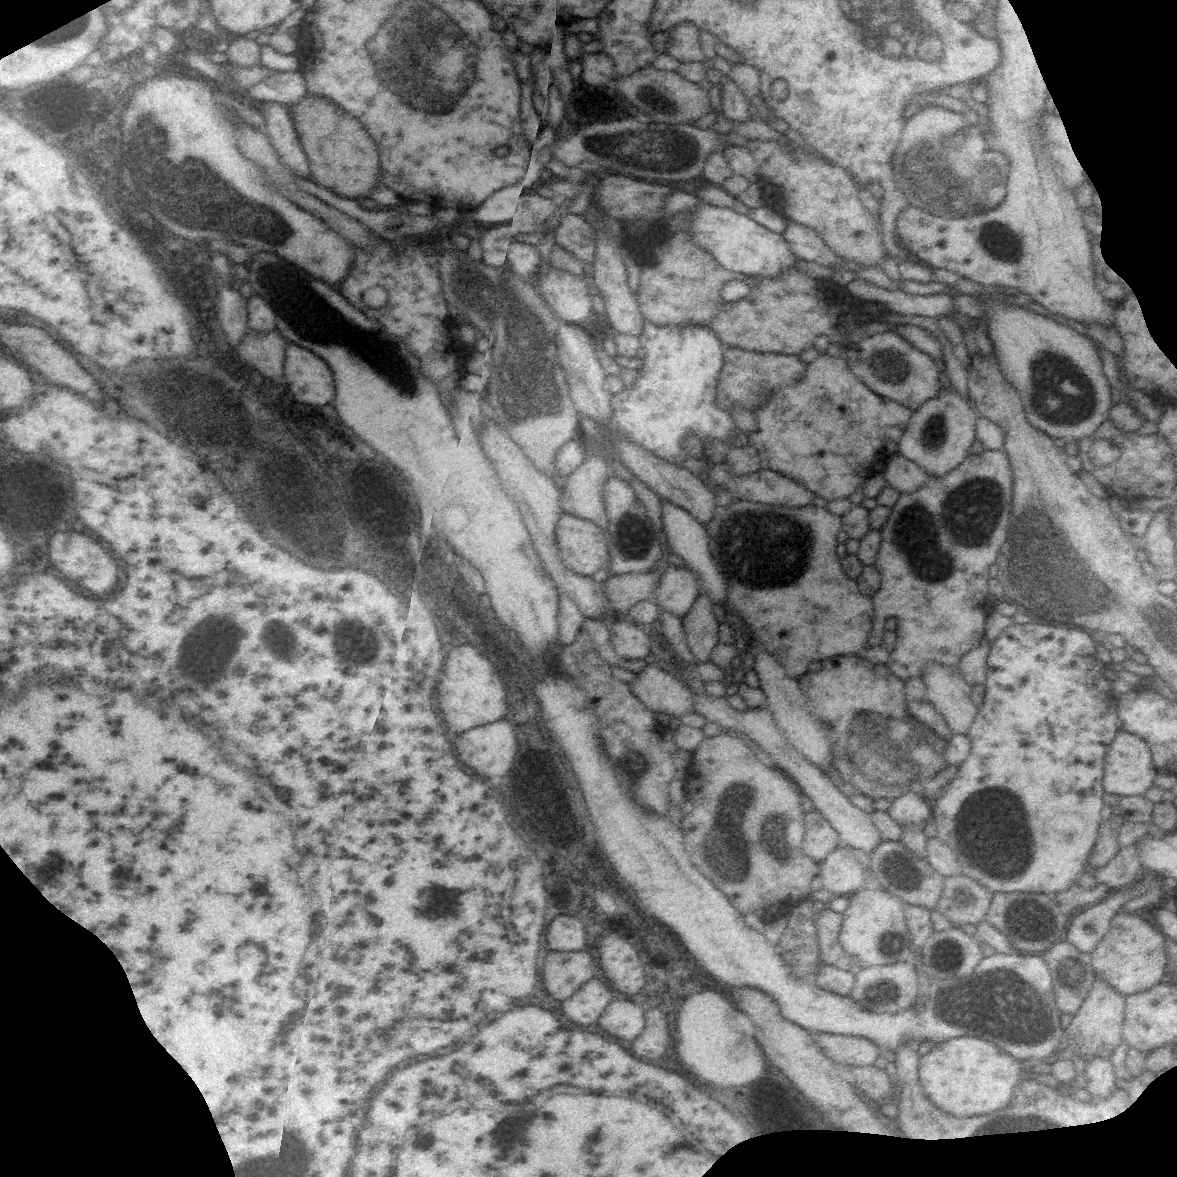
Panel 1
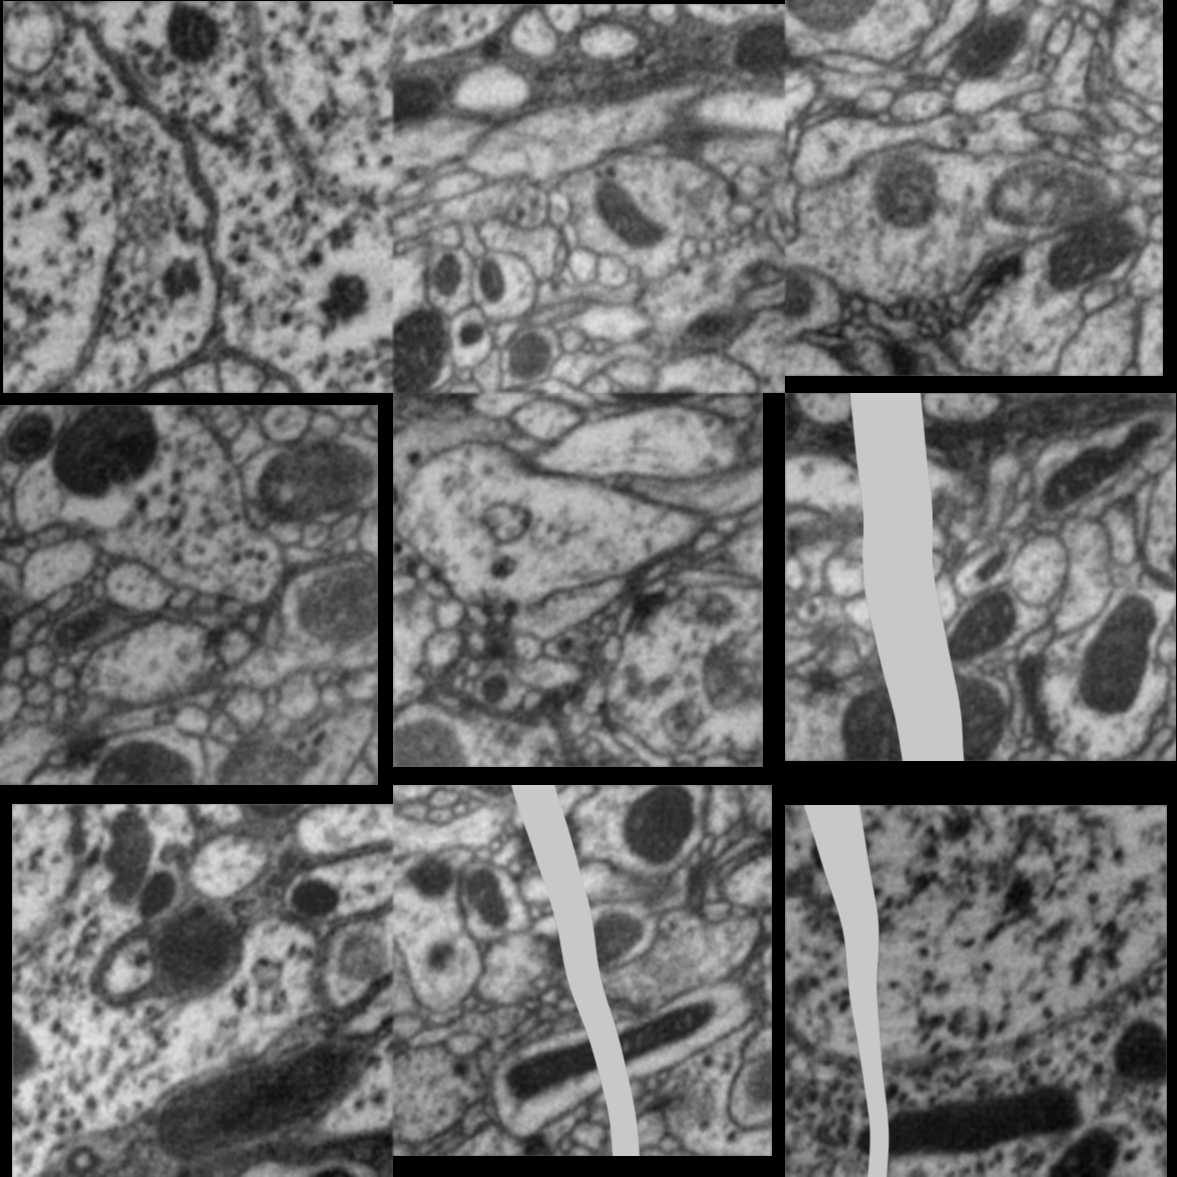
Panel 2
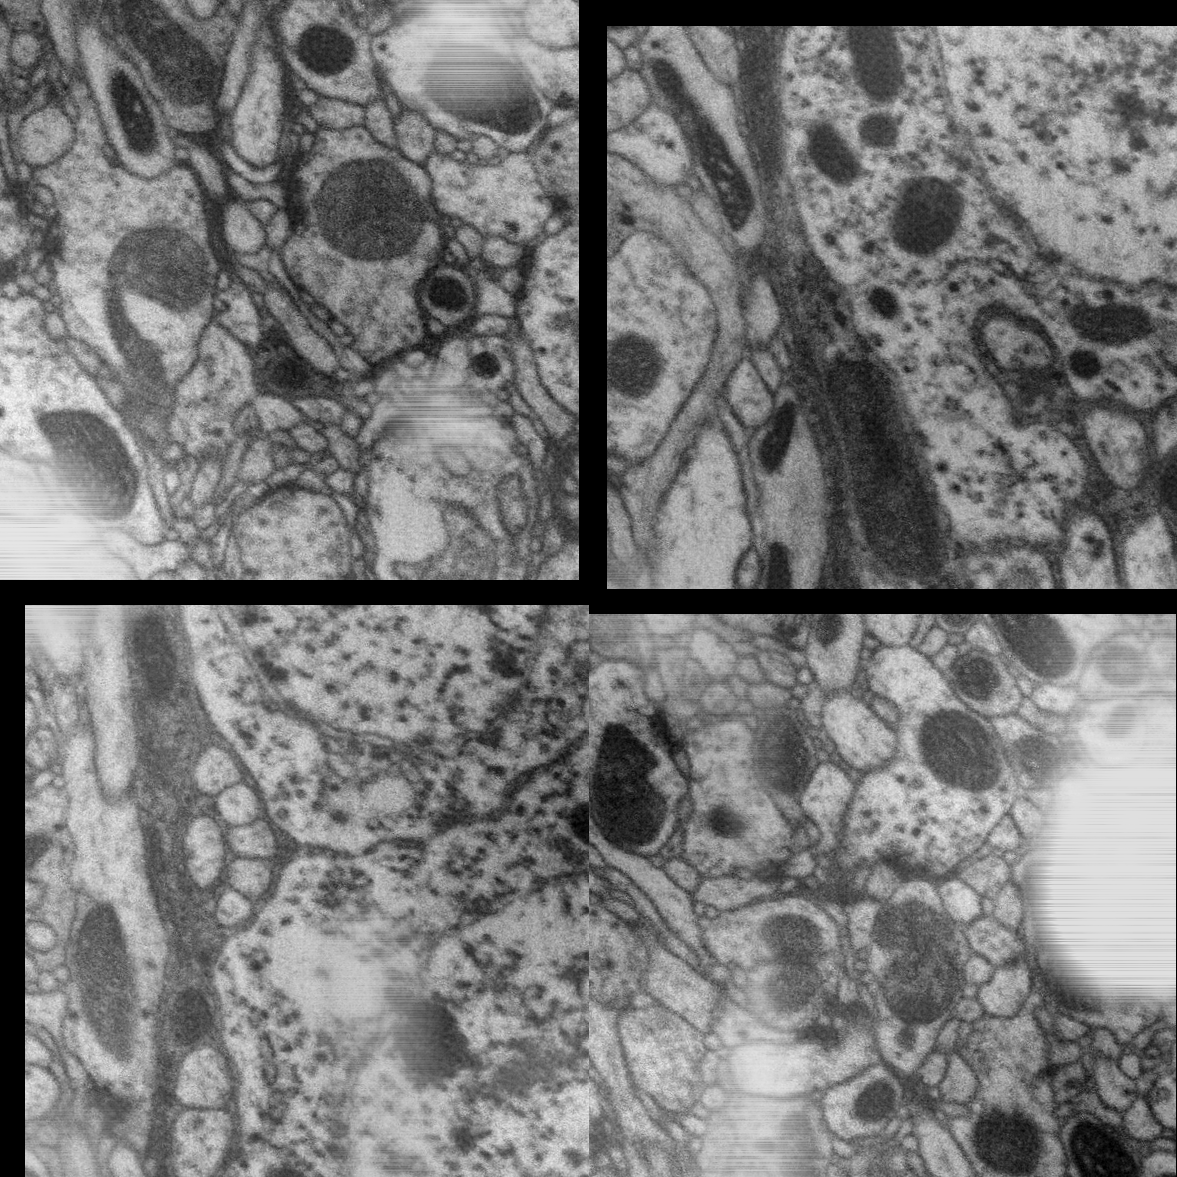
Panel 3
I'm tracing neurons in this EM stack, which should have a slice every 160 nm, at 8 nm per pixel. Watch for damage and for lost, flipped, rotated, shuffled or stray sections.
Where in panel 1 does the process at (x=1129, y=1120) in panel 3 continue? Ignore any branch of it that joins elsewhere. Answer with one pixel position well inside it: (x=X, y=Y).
(x=678, y=591)

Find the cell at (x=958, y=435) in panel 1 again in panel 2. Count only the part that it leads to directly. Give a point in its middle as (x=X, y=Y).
(x=489, y=897)

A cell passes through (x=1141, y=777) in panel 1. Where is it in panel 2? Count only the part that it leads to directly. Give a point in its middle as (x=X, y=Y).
(x=128, y=584)

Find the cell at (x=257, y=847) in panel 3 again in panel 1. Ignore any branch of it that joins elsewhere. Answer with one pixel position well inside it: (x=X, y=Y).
(x=585, y=1006)

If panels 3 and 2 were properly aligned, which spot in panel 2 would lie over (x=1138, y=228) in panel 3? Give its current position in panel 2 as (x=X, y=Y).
(x=30, y=847)

